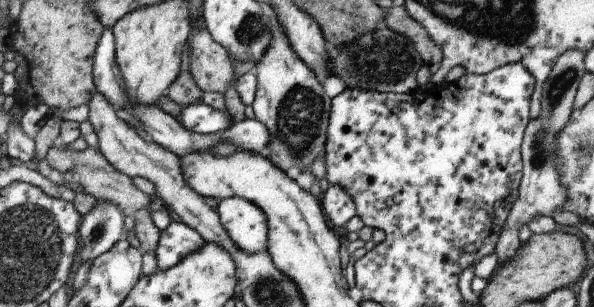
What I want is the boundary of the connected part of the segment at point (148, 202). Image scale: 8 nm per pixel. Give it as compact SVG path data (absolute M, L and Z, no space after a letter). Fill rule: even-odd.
M66 145L52 146L46 155L47 162L49 165L60 172L73 172L74 176L85 184L85 190L87 193L92 195L95 200L107 200L107 202L113 202L117 204L127 216L135 216L139 210L153 209L153 201L155 197L145 194L141 188L138 188L133 180L116 170L108 161L107 158L102 154L99 148L93 148L89 146L81 152L73 150L73 148L67 148Z

